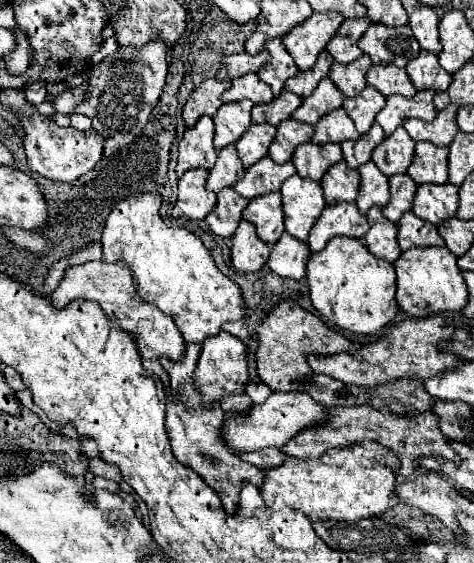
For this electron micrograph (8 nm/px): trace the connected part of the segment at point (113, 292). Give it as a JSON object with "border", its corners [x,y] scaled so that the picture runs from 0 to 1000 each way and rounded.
{"border":[[[194,462],[194,465],[169,469],[169,472],[139,476],[135,494],[127,497],[127,504],[114,515],[105,533],[122,547],[135,547],[143,536],[152,536],[160,529],[207,536],[219,547],[219,554],[228,554],[232,565],[245,565],[253,572],[253,579],[283,597],[283,604],[291,607],[291,618],[295,618],[304,654],[321,657],[342,675],[346,689],[354,696],[359,671],[354,671],[354,661],[342,654],[338,636],[350,632],[363,643],[384,639],[392,632],[392,604],[376,590],[376,583],[359,561],[342,558],[325,540],[312,540],[291,526],[291,519],[274,504],[274,497],[278,497],[274,480],[262,469],[228,469],[215,462]]]}

